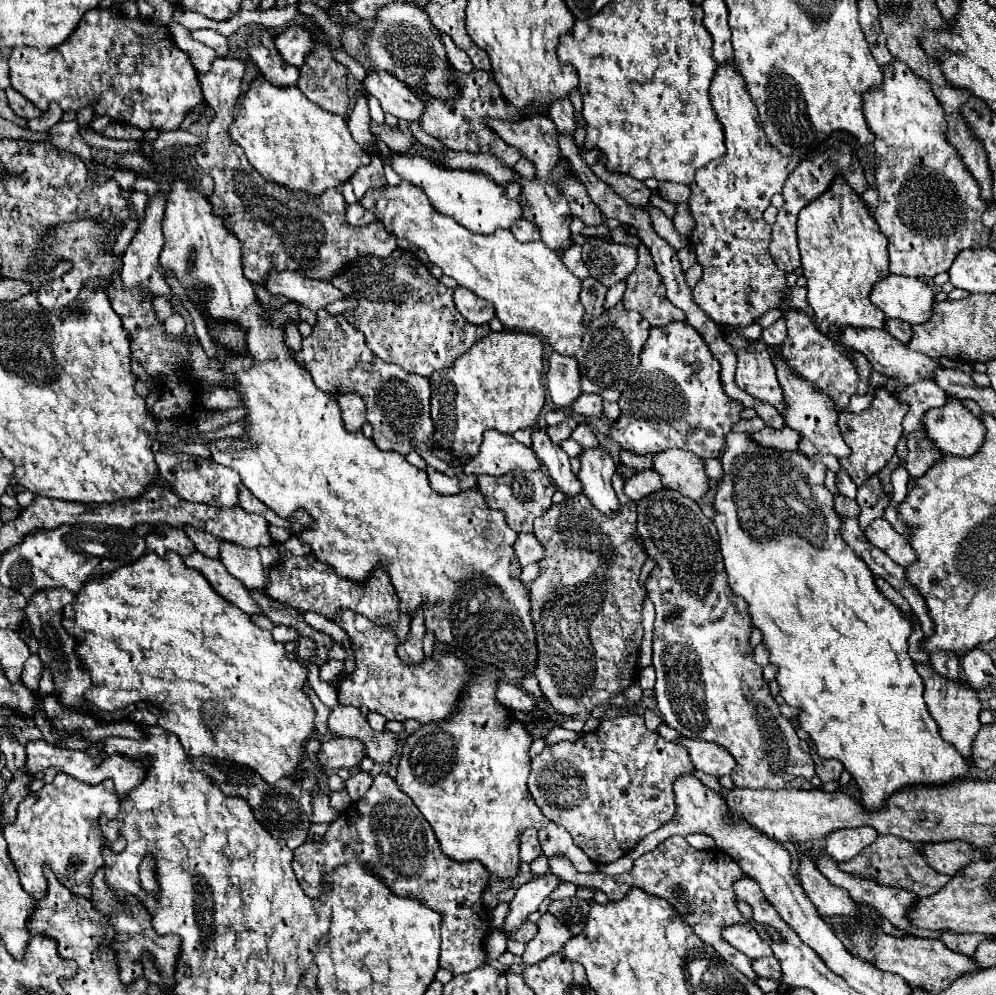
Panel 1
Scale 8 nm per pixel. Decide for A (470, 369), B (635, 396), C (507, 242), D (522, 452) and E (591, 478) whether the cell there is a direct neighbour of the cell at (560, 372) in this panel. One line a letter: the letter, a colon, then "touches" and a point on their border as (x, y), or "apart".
A: touches (544, 385)
B: apart
C: touches (577, 364)
D: apart
E: apart

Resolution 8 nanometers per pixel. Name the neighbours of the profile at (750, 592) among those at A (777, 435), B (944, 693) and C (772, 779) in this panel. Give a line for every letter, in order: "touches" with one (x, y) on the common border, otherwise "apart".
A: touches (770, 447)
B: touches (934, 718)
C: touches (727, 575)

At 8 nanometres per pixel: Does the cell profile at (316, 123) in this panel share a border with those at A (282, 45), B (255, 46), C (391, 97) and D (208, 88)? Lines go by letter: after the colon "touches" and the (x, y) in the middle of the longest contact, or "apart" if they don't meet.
A: apart
B: touches (275, 84)
C: apart
D: touches (259, 172)

